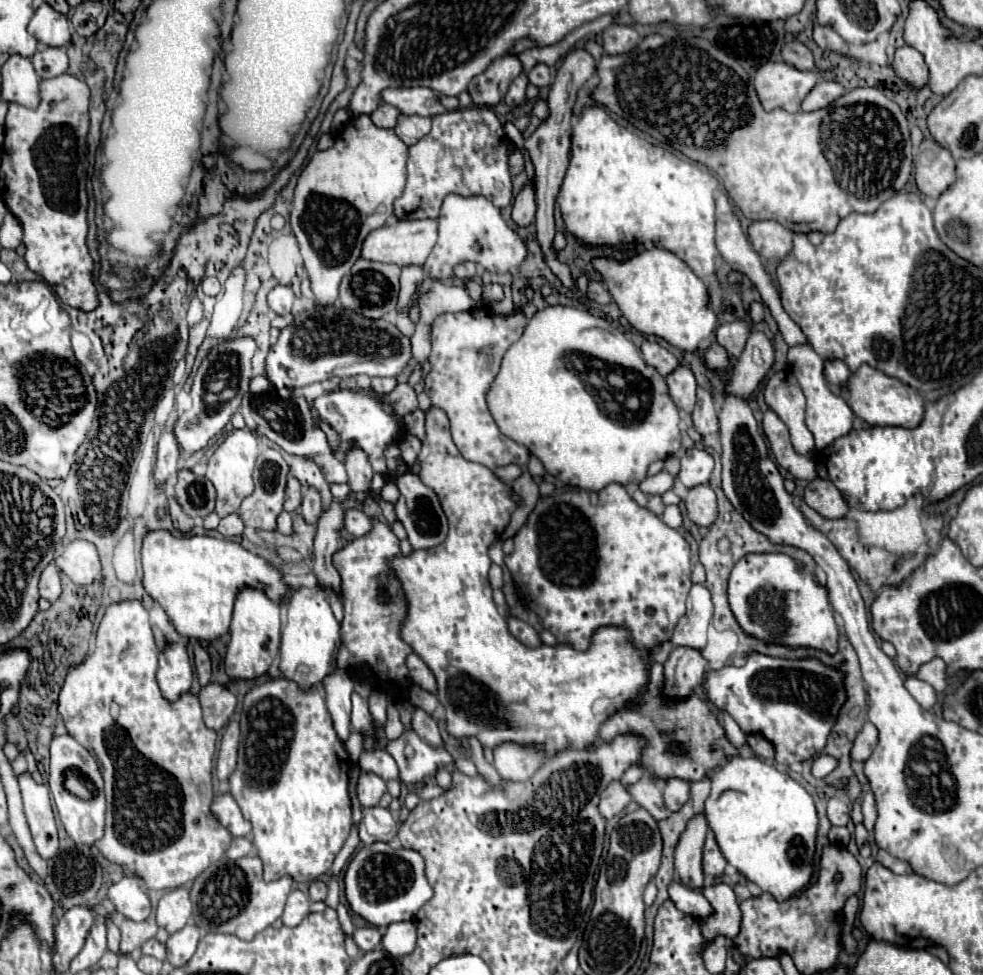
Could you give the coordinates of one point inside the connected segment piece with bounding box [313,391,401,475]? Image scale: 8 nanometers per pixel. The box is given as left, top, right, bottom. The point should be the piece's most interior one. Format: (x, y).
(356, 417)

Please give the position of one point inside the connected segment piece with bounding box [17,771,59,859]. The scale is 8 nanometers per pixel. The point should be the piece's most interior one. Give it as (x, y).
(36, 802)

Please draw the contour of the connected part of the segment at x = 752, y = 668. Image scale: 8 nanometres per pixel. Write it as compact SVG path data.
M751 653L747 657L747 665L743 667L723 667L721 671L711 673L705 679L703 687L705 687L705 697L709 699L709 703L713 707L719 707L731 713L731 717L737 721L737 725L743 729L745 735L763 733L773 743L775 761L779 765L791 765L795 761L805 761L821 753L827 743L827 735L835 723L837 711L841 709L845 701L843 675L839 671L825 667L815 659L785 661L785 659L775 659L767 655L757 655L757 653Z

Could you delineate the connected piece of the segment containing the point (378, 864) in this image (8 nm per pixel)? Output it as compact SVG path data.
M387 843L363 847L351 859L345 873L345 895L351 909L375 927L387 927L395 921L411 921L415 913L433 897L425 879L425 861L413 849L393 849Z

